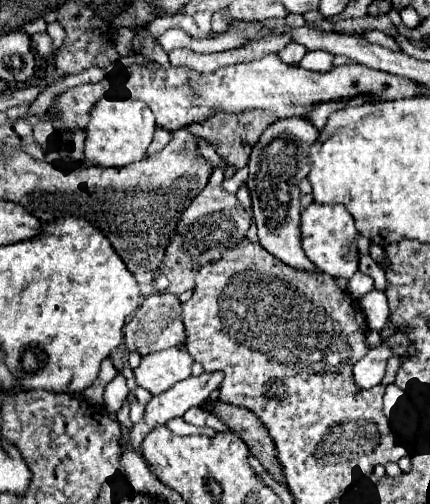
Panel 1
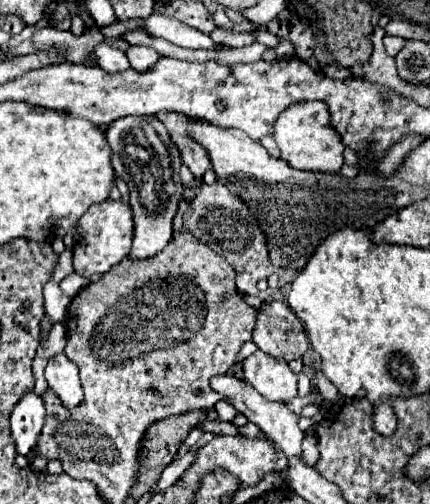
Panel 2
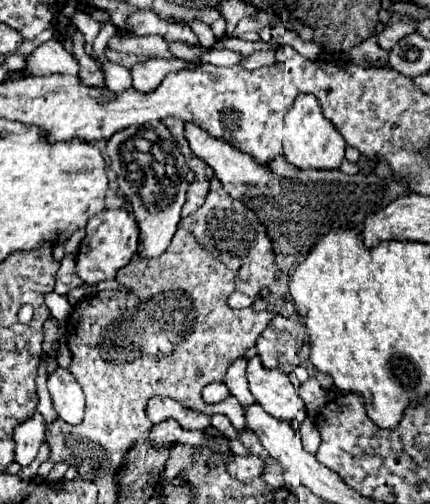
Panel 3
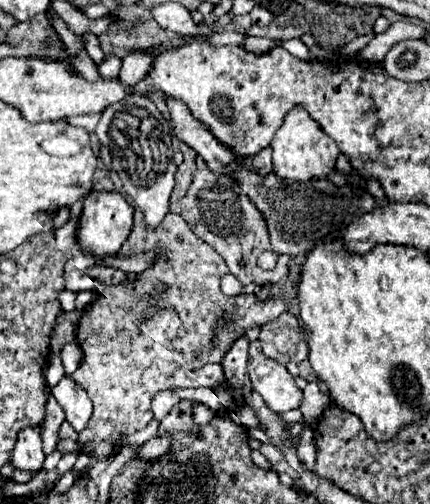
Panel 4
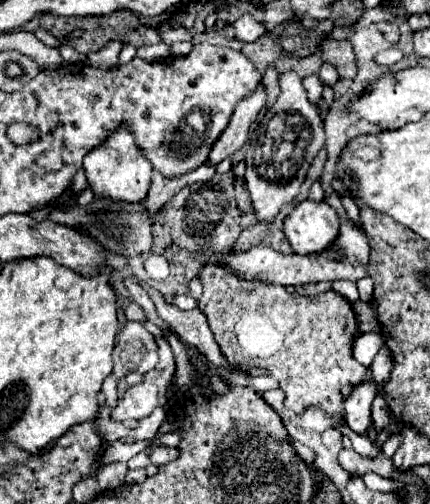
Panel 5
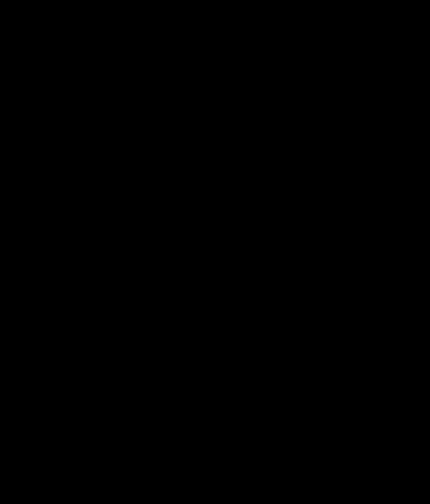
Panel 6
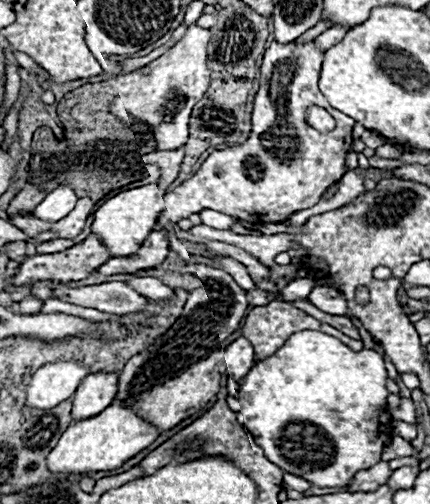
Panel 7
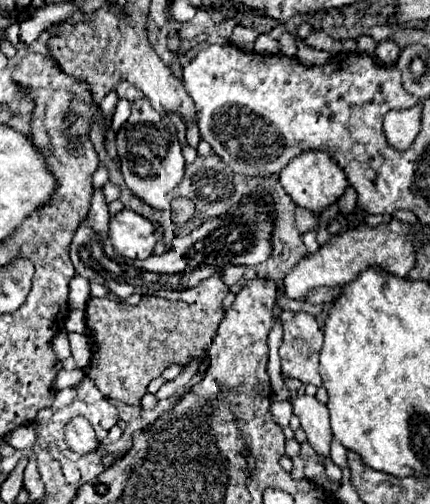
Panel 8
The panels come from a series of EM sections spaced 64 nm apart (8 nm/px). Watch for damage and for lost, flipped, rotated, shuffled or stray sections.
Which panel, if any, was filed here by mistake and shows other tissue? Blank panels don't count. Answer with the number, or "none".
7

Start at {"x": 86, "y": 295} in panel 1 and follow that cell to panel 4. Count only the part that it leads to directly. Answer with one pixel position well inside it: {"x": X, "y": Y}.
{"x": 381, "y": 329}

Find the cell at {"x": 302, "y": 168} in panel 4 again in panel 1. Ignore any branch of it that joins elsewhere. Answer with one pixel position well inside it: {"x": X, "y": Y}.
{"x": 119, "y": 130}

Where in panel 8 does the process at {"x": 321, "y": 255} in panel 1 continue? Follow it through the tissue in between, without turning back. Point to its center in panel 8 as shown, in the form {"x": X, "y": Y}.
{"x": 134, "y": 237}

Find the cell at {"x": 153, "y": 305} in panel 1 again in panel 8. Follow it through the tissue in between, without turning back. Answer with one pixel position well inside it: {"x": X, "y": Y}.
{"x": 300, "y": 353}

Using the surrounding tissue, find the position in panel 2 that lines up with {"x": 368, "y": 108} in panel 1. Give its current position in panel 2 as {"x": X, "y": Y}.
{"x": 61, "y": 108}

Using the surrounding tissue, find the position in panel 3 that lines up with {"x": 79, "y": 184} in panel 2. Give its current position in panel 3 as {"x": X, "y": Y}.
{"x": 79, "y": 200}

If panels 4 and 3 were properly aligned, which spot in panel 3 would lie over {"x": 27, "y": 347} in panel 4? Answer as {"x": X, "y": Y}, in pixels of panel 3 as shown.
{"x": 21, "y": 346}

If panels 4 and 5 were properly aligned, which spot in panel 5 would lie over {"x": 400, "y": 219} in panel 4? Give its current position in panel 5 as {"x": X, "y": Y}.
{"x": 22, "y": 227}

